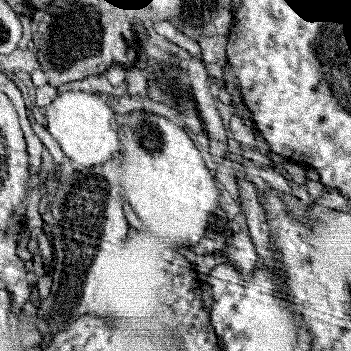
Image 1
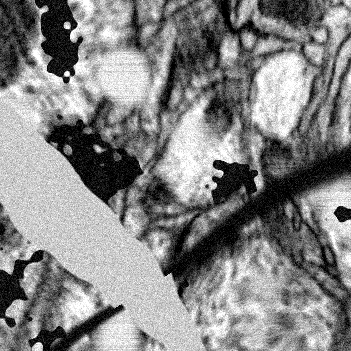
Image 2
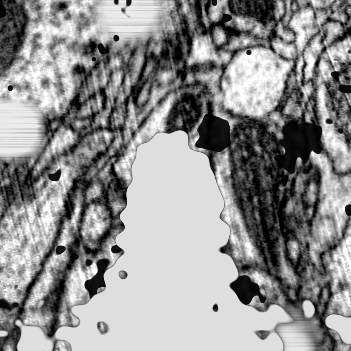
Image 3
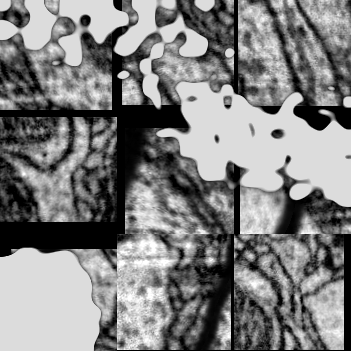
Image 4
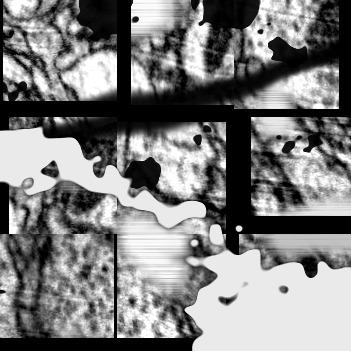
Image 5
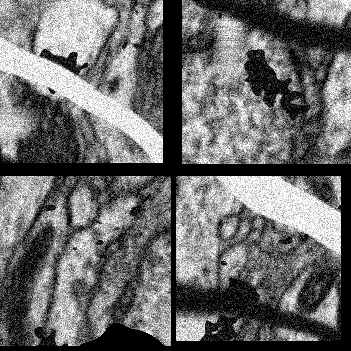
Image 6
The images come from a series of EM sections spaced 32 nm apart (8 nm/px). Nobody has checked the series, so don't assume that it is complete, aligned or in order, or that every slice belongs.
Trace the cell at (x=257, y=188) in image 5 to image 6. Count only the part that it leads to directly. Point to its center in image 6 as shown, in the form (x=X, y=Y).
(x=82, y=207)

